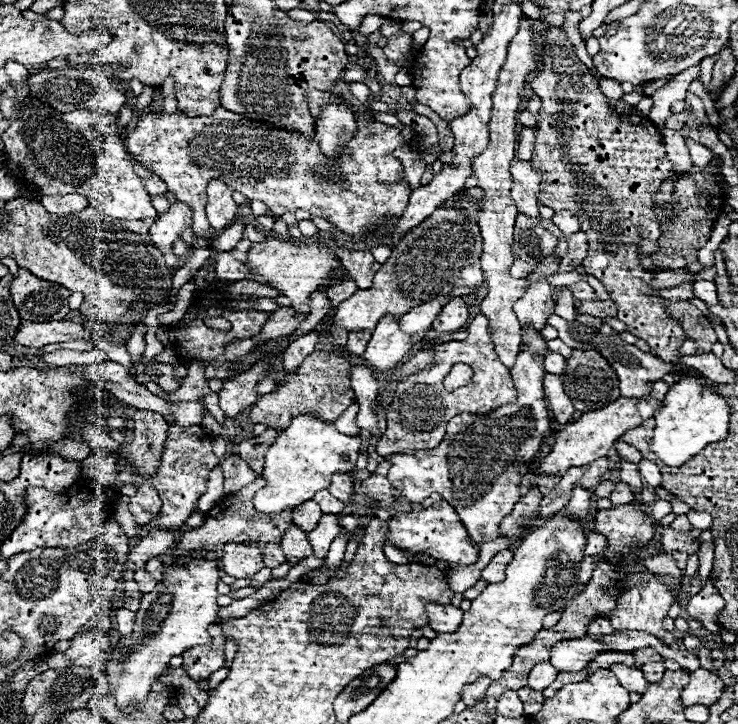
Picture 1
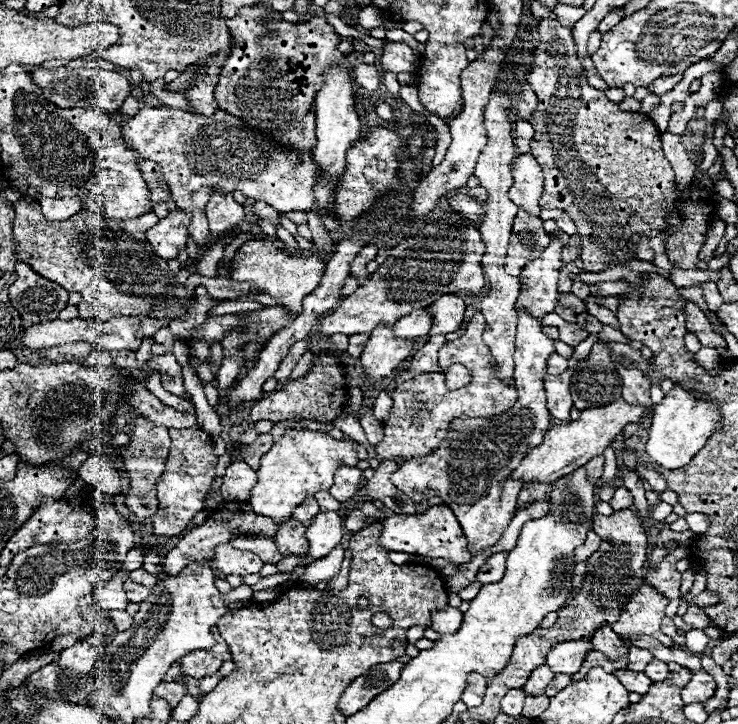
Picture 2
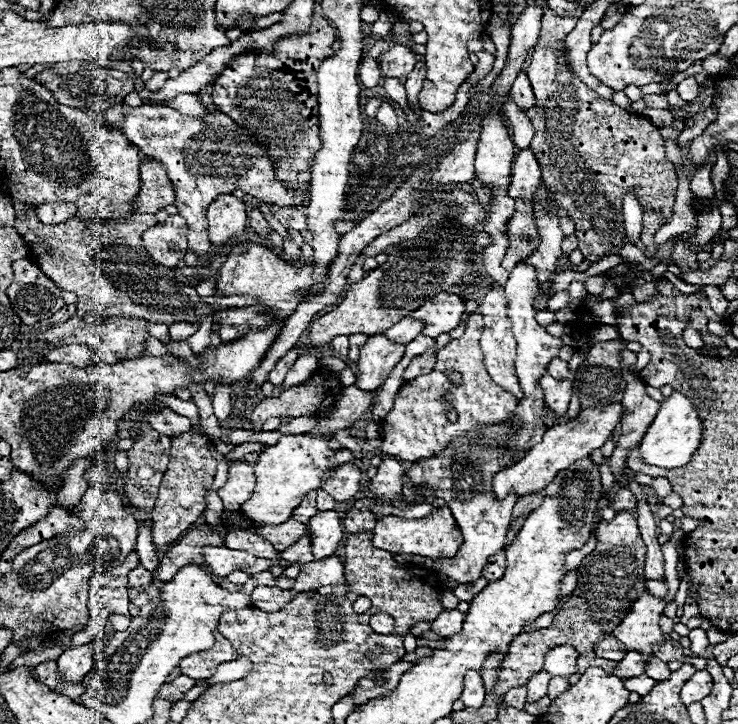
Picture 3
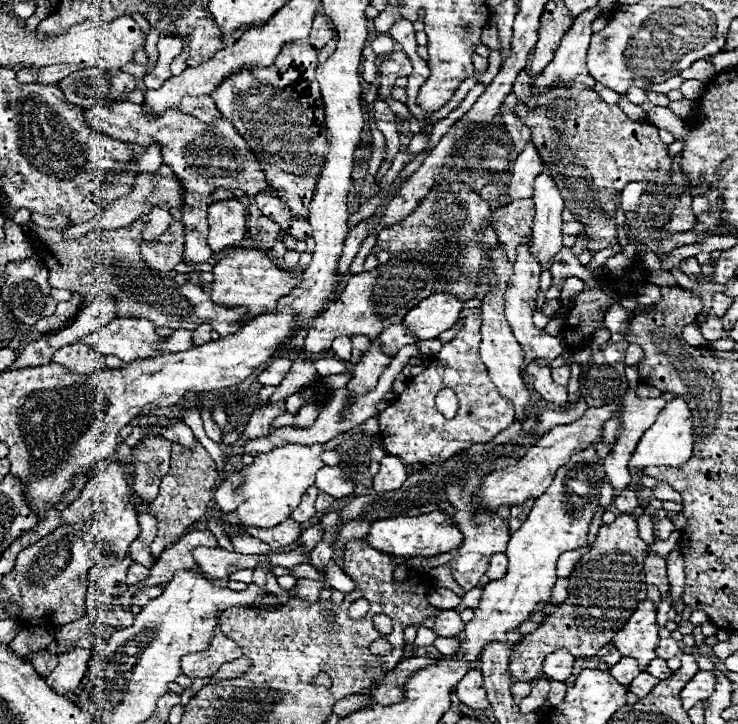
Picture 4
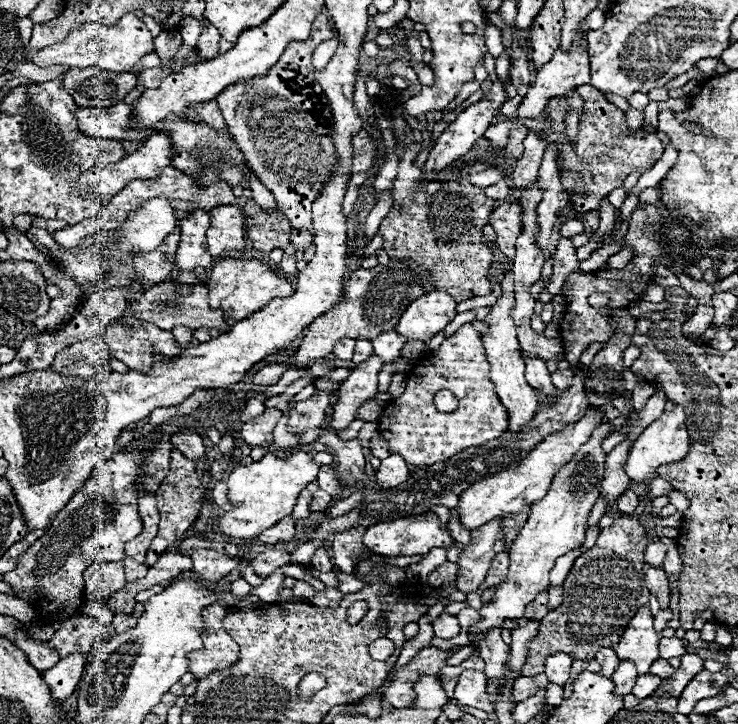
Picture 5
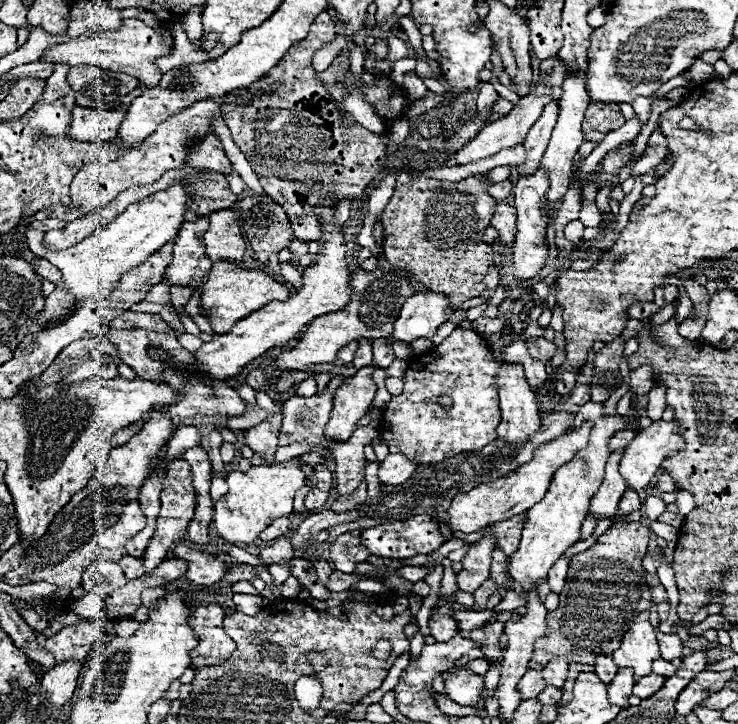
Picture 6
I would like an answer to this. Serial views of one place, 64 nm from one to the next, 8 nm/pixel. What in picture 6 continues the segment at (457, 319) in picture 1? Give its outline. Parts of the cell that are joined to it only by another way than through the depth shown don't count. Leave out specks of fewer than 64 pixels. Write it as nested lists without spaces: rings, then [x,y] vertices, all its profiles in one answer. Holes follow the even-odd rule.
[[[418,292],[418,294],[410,296],[406,300],[406,304],[402,306],[400,316],[394,322],[394,338],[396,340],[402,340],[402,342],[414,342],[418,338],[432,338],[436,334],[436,330],[444,322],[450,320],[452,312],[454,312],[452,304],[440,292]]]

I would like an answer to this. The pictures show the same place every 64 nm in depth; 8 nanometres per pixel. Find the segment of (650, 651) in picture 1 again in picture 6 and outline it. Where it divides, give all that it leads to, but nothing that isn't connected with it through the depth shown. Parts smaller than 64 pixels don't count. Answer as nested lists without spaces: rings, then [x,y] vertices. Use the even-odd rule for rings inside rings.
[[[620,668],[614,680],[610,682],[608,690],[610,702],[620,708],[628,708],[628,696],[632,694],[632,686],[634,686],[634,672],[630,672],[630,668]]]

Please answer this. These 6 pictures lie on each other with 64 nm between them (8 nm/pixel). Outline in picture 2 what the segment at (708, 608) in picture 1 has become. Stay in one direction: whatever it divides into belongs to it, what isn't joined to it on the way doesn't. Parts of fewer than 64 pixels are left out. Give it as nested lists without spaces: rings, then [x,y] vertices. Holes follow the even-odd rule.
[[[704,590],[702,594],[698,594],[692,602],[690,602],[692,606],[698,606],[698,608],[706,608],[706,606],[714,606],[714,604],[718,604],[718,596],[714,594],[714,592],[708,592],[708,590]]]

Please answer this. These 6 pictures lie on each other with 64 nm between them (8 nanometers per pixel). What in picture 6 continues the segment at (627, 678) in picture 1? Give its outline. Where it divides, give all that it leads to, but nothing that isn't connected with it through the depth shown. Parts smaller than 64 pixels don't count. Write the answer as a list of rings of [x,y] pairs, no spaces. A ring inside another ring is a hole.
[[[648,674],[648,676],[642,676],[636,680],[634,684],[634,696],[638,698],[650,698],[654,692],[658,692],[664,684],[664,676],[658,676],[658,674]]]

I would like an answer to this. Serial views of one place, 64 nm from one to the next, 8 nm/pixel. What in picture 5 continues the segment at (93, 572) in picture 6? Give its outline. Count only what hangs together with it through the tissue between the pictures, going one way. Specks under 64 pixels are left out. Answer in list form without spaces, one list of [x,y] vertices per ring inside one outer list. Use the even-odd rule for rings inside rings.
[[[124,560],[118,562],[94,562],[86,572],[86,598],[102,596],[110,598],[114,592],[126,586]]]

